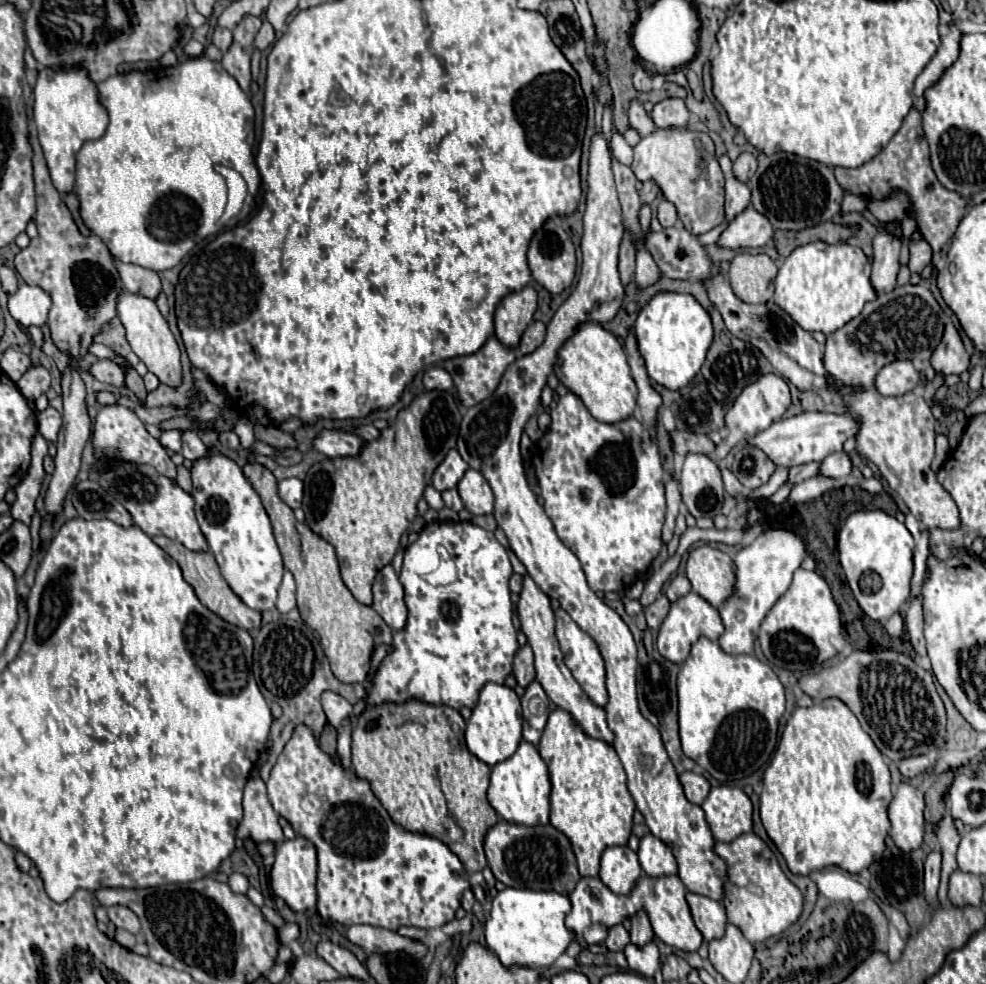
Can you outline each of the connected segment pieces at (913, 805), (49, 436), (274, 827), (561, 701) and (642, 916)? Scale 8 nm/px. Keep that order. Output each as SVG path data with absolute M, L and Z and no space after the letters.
M901 783L889 805L891 837L899 849L913 851L923 845L923 833L927 827L923 809L923 793L909 783Z
M47 407L45 411L41 411L37 415L37 423L39 423L39 433L47 439L47 441L55 441L59 427L61 427L61 413L53 407Z
M249 779L243 789L243 819L237 827L239 839L251 839L253 843L271 841L279 845L285 837L277 823L277 813L273 811L267 789L261 779Z
M531 575L523 577L523 589L519 593L517 615L519 615L519 621L521 621L521 629L523 629L529 645L533 647L537 681L543 685L547 697L557 707L569 711L587 735L591 735L595 739L601 739L601 741L607 741L607 743L613 743L613 735L611 735L611 731L607 727L607 721L605 721L605 709L597 707L595 703L591 703L591 699L587 699L587 695L583 695L583 689L575 683L571 671L563 663L563 653L561 653L559 643L555 639L555 617L553 617L549 597L537 587L537 583L531 579Z
M637 911L633 917L631 917L631 943L635 945L645 945L647 941L653 939L653 929L651 929L651 923L649 923L649 917L645 911Z

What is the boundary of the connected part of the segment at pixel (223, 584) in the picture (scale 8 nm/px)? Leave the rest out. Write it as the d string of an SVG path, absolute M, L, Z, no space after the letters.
M153 537L153 541L165 551L169 553L181 567L183 571L183 577L185 581L195 589L199 601L211 609L213 613L217 613L221 619L229 621L231 625L237 625L237 627L243 627L243 629L259 629L259 623L261 623L261 613L255 611L255 609L249 609L233 591L231 587L227 585L227 581L223 579L221 571L219 571L219 565L213 557L213 553L209 551L189 551L187 547L183 547L179 541L173 541L173 539L167 539L167 537Z

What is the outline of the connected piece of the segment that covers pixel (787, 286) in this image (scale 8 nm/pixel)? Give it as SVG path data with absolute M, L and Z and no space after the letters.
M807 243L797 247L779 267L775 279L775 303L809 333L835 333L855 319L865 303L877 297L870 281L871 265L859 247L847 243Z

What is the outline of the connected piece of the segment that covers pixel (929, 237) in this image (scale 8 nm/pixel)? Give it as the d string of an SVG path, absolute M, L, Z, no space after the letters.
M915 107L905 117L901 129L893 135L891 143L879 155L875 155L875 159L871 159L869 163L857 169L835 167L835 177L837 183L843 187L843 191L851 195L861 195L867 201L887 199L895 189L905 193L909 197L911 213L917 221L917 229L933 251L947 249L961 217L967 213L969 207L969 197L963 197L957 191L949 191L939 183L929 161L929 145L923 135L921 113Z

